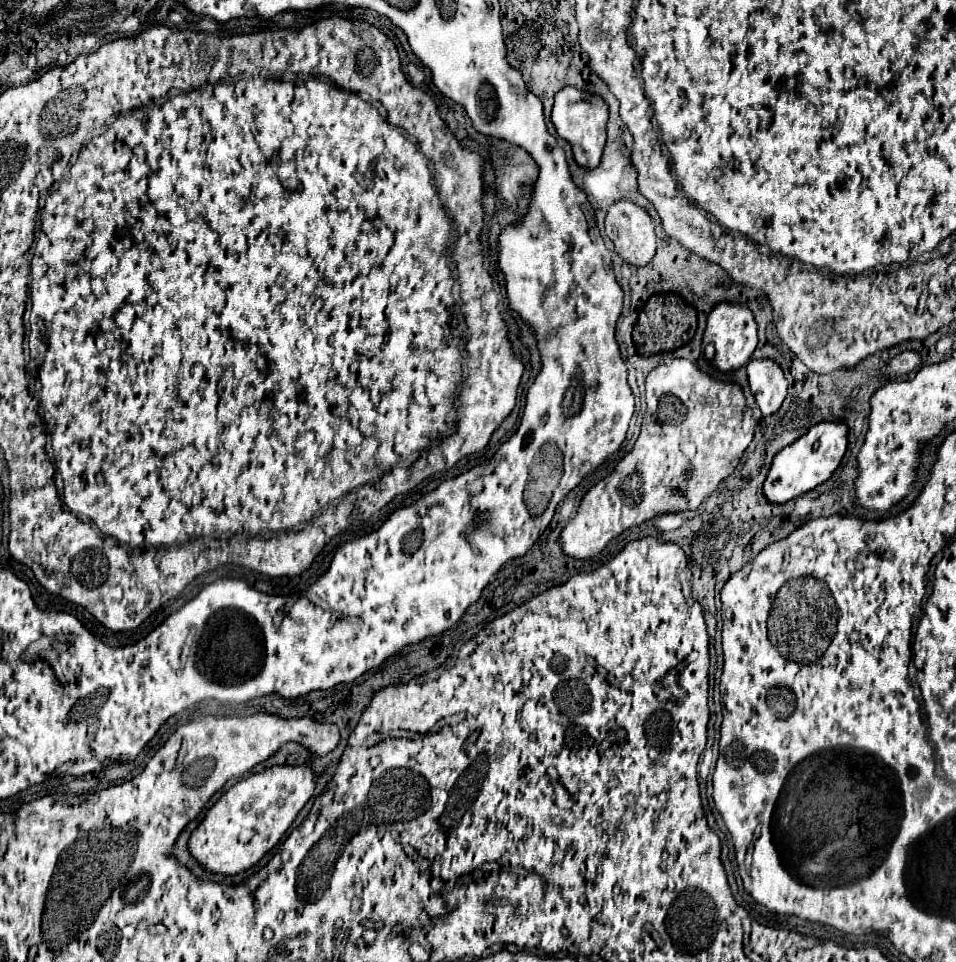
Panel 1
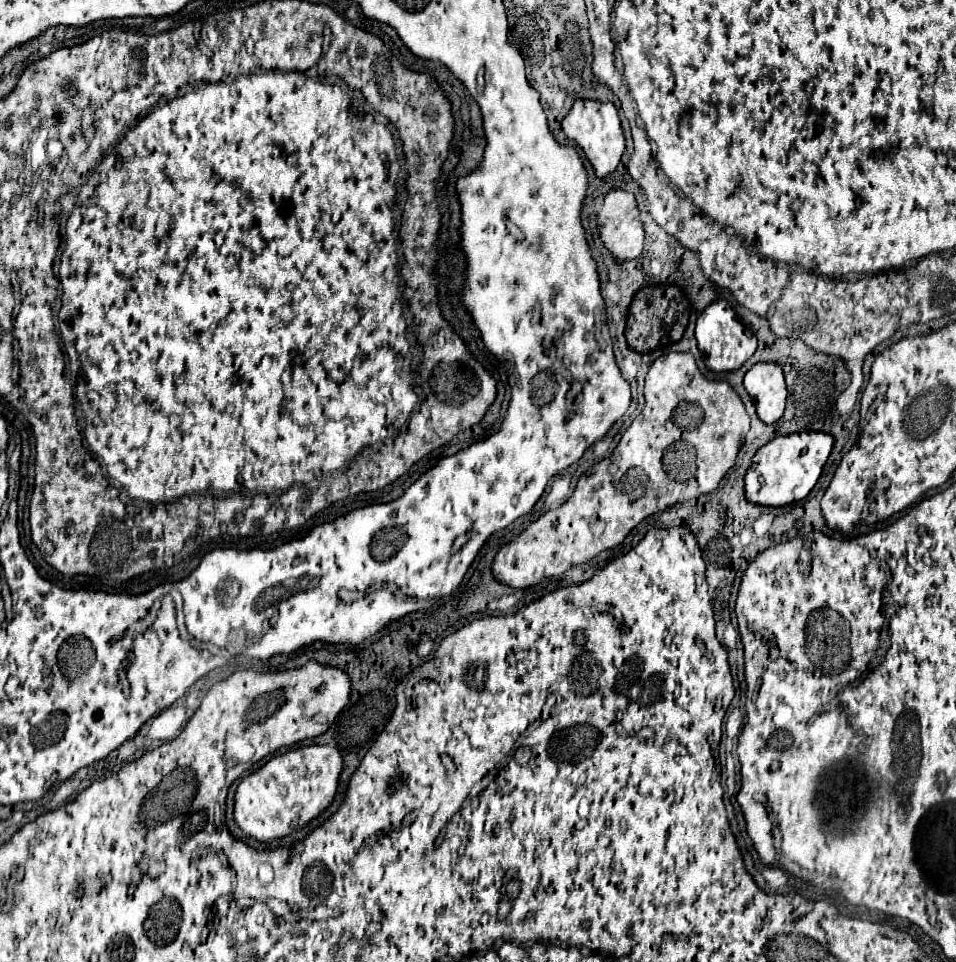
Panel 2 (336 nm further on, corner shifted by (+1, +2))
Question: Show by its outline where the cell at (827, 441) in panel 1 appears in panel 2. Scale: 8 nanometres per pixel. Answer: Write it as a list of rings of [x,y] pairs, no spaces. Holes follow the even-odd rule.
[[[796,432],[774,438],[752,458],[752,466],[744,476],[746,500],[760,506],[786,506],[806,498],[822,474],[832,444],[834,438],[826,432]]]

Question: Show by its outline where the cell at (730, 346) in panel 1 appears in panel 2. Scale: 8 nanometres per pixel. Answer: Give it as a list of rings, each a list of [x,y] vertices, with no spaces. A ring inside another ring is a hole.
[[[726,300],[712,302],[696,320],[696,340],[704,356],[704,362],[714,372],[732,372],[742,368],[742,364],[756,352],[756,338],[746,334],[746,328],[734,308]]]

